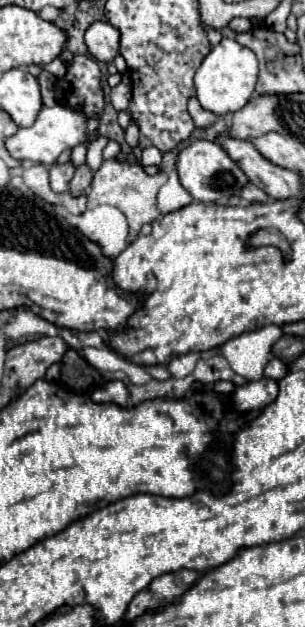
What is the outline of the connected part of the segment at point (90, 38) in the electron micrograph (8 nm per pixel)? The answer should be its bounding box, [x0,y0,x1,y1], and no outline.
[86,21,120,63]

